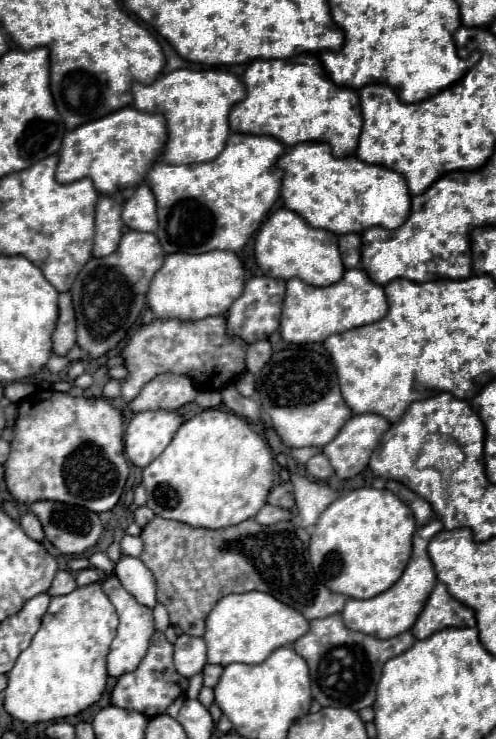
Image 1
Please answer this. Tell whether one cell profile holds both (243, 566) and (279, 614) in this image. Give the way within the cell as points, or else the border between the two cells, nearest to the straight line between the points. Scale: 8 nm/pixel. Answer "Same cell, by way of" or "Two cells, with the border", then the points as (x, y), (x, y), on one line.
Two cells, with the border (210, 613), (213, 607), (227, 595), (262, 591), (273, 595), (275, 599), (300, 611), (303, 617), (310, 620)

